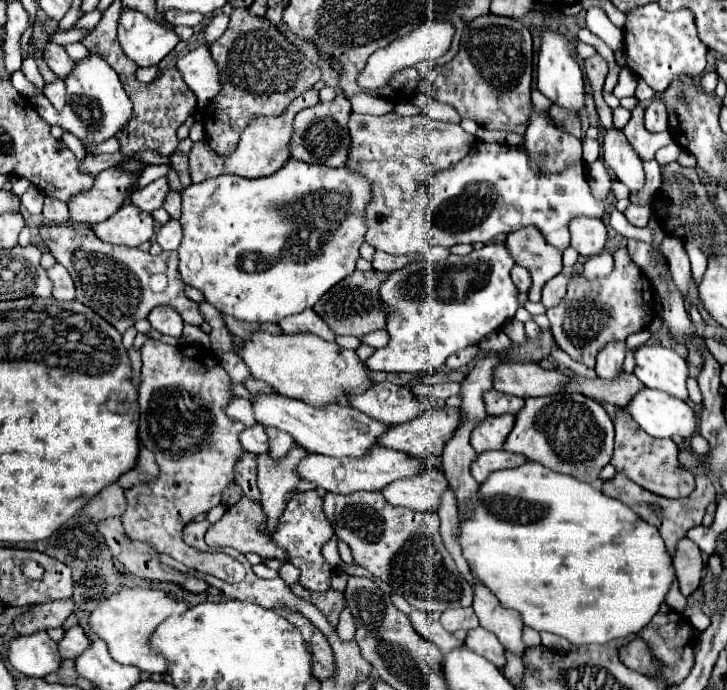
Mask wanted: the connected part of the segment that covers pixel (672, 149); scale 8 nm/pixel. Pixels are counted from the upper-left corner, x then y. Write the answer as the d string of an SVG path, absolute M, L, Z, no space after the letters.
M672 142L672 144L668 144L668 146L664 146L664 148L660 148L660 150L656 152L656 160L664 166L664 164L676 160L680 152L682 152L682 148L680 148L676 142Z

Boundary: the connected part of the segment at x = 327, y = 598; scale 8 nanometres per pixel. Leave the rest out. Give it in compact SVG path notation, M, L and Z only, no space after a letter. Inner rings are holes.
M294 584L290 586L292 592L308 602L312 602L326 618L332 626L338 624L338 616L340 616L340 610L344 606L344 594L336 592L336 590L328 590L328 592L312 592L312 590L306 590L302 588L300 584Z

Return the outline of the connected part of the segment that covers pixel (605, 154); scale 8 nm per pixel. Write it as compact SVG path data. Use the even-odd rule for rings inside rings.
M604 130L602 138L602 158L616 174L616 180L638 192L644 186L644 170L640 156L632 150L626 136L620 130Z

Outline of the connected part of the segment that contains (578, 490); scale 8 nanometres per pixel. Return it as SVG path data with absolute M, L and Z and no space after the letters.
M528 462L518 468L508 468L508 470L498 470L494 472L482 486L480 486L480 496L476 496L470 502L468 510L468 520L460 524L460 534L458 540L462 544L464 558L472 566L472 570L478 574L478 578L488 586L500 600L504 608L518 610L522 614L522 620L526 626L534 630L546 630L558 636L564 636L568 642L582 646L582 644L606 644L616 638L626 638L628 634L638 634L658 612L658 608L666 600L666 592L670 590L676 574L672 568L672 556L666 552L666 544L658 532L658 528L646 524L642 518L638 518L626 504L618 502L616 498L610 498L596 490L592 484L578 482L572 476L558 474L538 462Z

